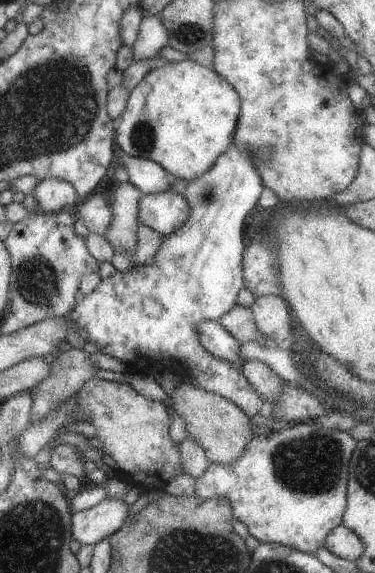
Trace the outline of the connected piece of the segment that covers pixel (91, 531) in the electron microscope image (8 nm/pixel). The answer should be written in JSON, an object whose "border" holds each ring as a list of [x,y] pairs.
{"border":[[[107,497],[91,509],[71,515],[71,539],[84,544],[98,544],[124,526],[129,507],[122,500]]]}

